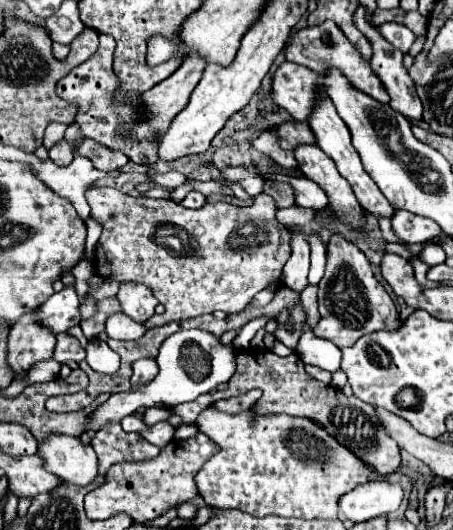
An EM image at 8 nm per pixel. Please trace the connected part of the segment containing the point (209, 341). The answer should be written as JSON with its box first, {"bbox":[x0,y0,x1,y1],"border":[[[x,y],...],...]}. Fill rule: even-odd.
{"bbox":[88,330,238,430],"border":[[[180,330],[166,338],[160,348],[160,354],[156,358],[160,366],[158,376],[146,386],[112,394],[110,402],[104,402],[100,408],[94,410],[94,414],[90,416],[88,430],[98,430],[108,422],[120,422],[124,416],[134,414],[138,408],[174,408],[178,404],[190,402],[196,396],[228,382],[236,370],[236,356],[238,348],[234,344],[226,346],[206,330]]]}

